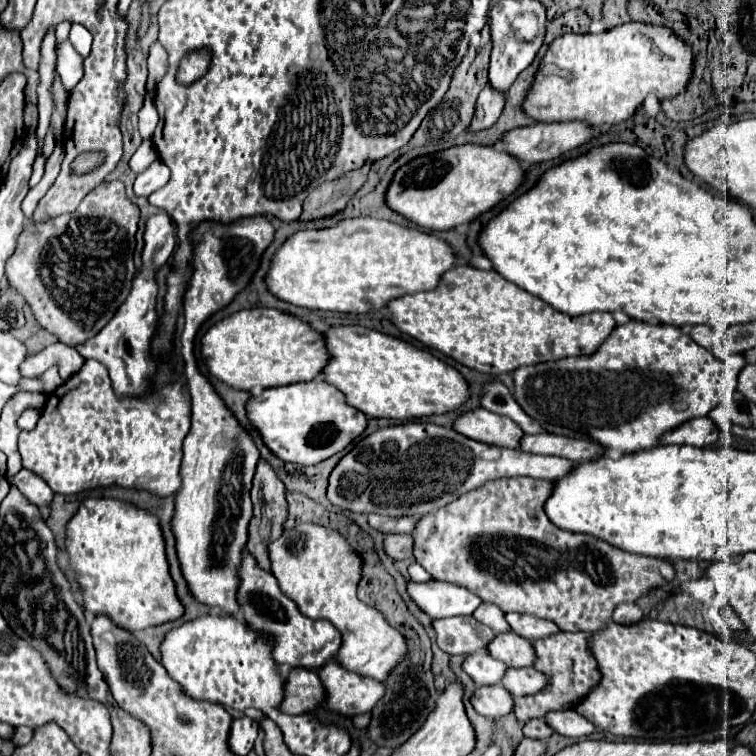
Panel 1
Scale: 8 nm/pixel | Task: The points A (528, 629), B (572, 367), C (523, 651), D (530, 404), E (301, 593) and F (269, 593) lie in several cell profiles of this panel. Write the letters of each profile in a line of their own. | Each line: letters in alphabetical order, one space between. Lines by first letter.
A
B D
C
E
F

